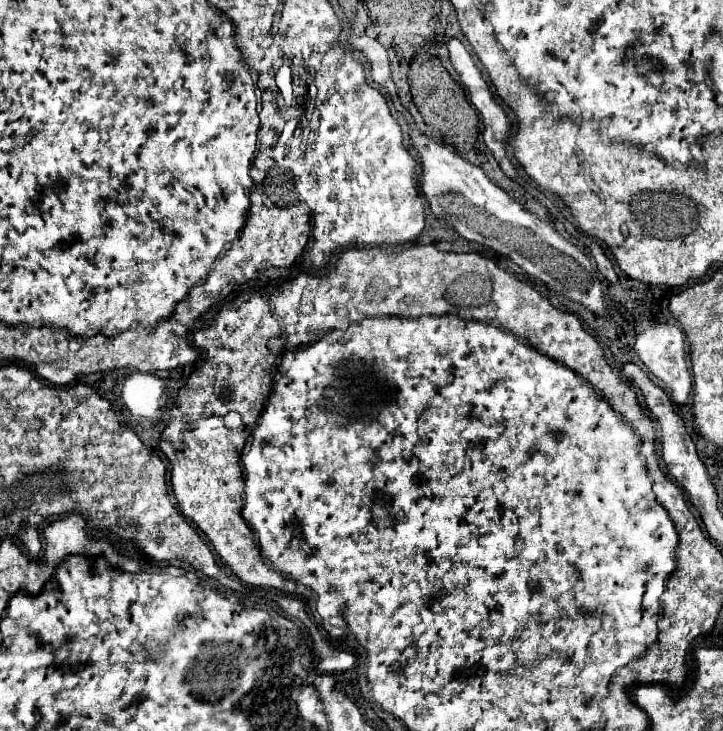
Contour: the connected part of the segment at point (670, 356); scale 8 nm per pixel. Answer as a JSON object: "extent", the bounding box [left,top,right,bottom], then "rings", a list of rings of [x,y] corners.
{"extent":[634,322,692,404],"rings":[[[658,322],[644,332],[638,334],[638,340],[634,344],[634,352],[638,354],[640,362],[658,378],[664,382],[664,386],[670,390],[670,398],[674,404],[684,404],[688,400],[688,394],[692,390],[692,378],[686,368],[686,352],[684,352],[684,332],[678,324],[672,322]]]}

